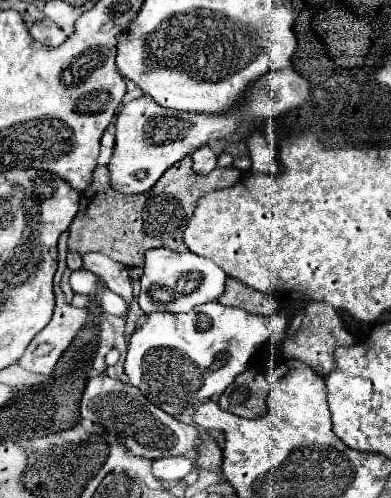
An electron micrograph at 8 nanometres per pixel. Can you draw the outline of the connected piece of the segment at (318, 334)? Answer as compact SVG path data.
M308 303L306 307L306 317L300 325L300 329L288 337L284 343L282 343L282 353L284 357L292 357L292 359L298 359L306 365L310 365L312 369L320 369L324 375L328 375L332 369L334 369L334 349L338 345L350 345L354 343L354 337L346 331L338 311L328 305L328 303Z

